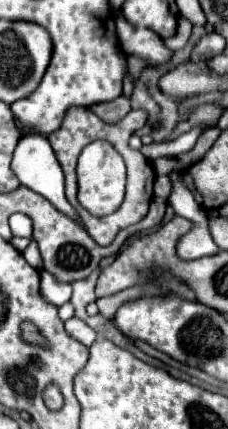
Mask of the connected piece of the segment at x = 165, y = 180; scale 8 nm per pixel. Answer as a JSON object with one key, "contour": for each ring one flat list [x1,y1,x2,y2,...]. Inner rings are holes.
{"contour":[[156,176,154,194,156,194,156,196,162,196,162,198,168,198,168,196,170,196,170,190,172,190,170,178,168,178,168,176]]}

